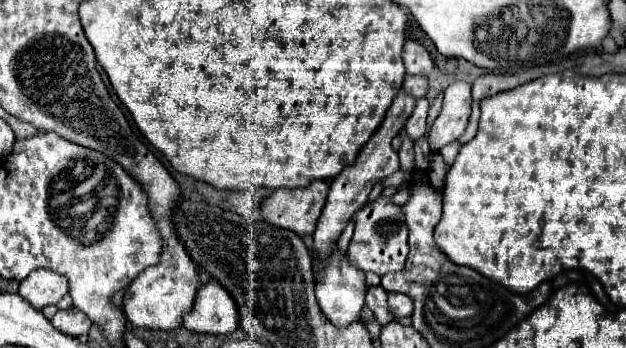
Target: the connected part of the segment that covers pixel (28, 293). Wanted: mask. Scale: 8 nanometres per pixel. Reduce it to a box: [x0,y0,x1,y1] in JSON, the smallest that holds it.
[18,270,68,310]

